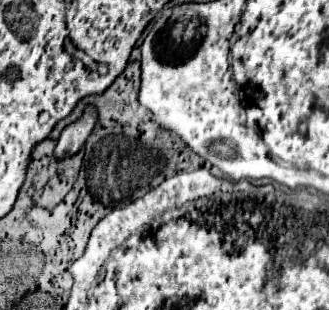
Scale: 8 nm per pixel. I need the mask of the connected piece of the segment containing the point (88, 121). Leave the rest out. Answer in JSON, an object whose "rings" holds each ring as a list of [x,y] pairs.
{"rings":[[[88,105],[78,121],[64,127],[64,131],[58,139],[56,151],[54,151],[56,157],[62,159],[62,157],[68,157],[68,155],[74,155],[84,145],[86,137],[96,127],[96,123],[98,123],[98,111],[96,111],[94,105]]]}

